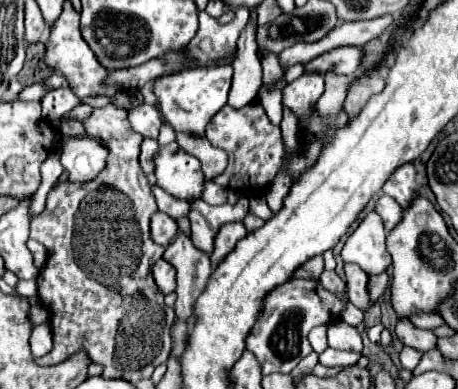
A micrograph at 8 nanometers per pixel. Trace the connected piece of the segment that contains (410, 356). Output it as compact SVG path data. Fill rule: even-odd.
M403 346L399 359L402 368L413 371L421 360L423 353L409 346Z

